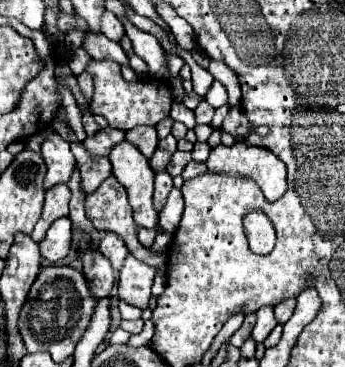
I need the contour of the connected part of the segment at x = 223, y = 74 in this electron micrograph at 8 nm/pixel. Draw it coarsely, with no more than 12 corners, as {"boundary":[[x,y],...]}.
{"boundary":[[211,60],[207,72],[227,88],[229,104],[241,102],[239,80],[225,62]]}

